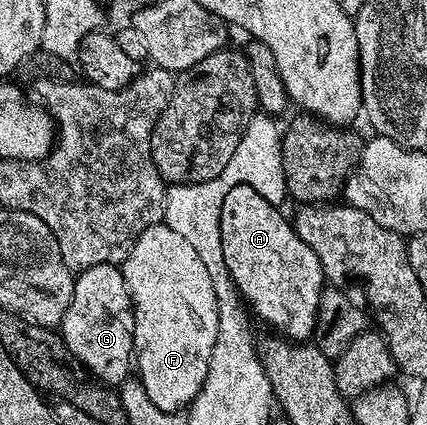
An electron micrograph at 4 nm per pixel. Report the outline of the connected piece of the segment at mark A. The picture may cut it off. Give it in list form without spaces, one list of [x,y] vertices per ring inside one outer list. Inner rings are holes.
[[[239,184],[235,188],[231,188],[231,192],[227,192],[227,196],[223,200],[223,208],[221,209],[221,239],[223,240],[223,260],[227,264],[227,272],[231,276],[233,283],[237,285],[237,291],[242,299],[247,303],[248,309],[254,315],[256,313],[269,326],[274,326],[278,335],[284,336],[295,342],[304,342],[312,339],[313,329],[315,328],[315,320],[317,319],[317,309],[319,308],[319,296],[323,287],[326,285],[327,279],[325,273],[321,271],[321,261],[319,256],[315,256],[315,252],[311,248],[307,248],[307,244],[303,244],[303,240],[299,240],[299,236],[295,232],[292,221],[288,217],[281,215],[282,211],[278,207],[269,203],[268,197],[262,191],[251,188],[247,184]]]

